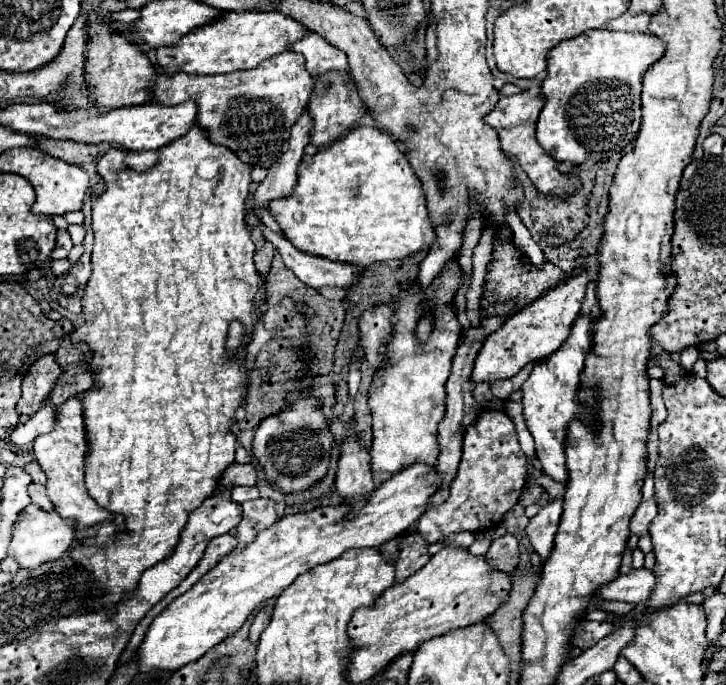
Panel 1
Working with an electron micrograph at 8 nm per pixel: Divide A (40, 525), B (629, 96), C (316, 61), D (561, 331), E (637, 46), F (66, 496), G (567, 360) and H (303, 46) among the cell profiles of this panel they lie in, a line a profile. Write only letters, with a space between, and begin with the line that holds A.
A
B E
C H
D
F
G

